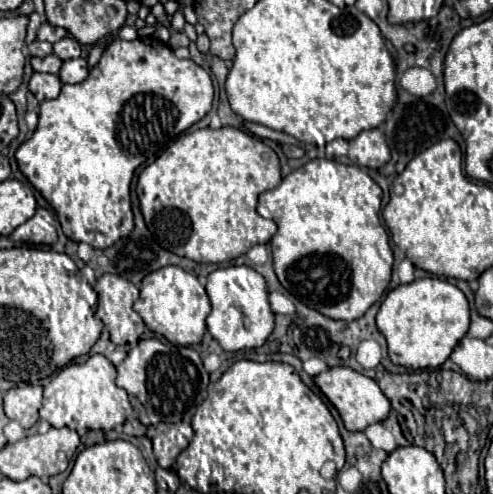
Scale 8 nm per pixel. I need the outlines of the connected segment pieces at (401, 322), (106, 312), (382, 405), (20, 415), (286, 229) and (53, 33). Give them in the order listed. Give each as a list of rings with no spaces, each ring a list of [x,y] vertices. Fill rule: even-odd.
[[[435,276],[397,286],[387,294],[377,312],[377,328],[387,338],[391,362],[413,370],[443,366],[459,340],[469,332],[469,324],[467,296],[455,284]]]
[[[105,274],[97,280],[95,292],[99,294],[95,316],[103,320],[111,334],[111,342],[133,348],[145,330],[141,316],[133,310],[139,288],[123,276]]]
[[[335,366],[335,368],[327,368],[325,372],[317,374],[313,378],[315,386],[329,398],[329,402],[337,408],[339,416],[343,418],[343,424],[347,430],[365,430],[369,424],[381,422],[383,418],[387,418],[389,414],[389,400],[385,398],[385,394],[381,392],[381,388],[377,386],[375,380],[347,368],[347,366]]]
[[[20,382],[5,392],[5,414],[9,420],[19,422],[23,428],[31,428],[39,420],[39,406],[43,398],[43,386]]]
[[[317,158],[283,178],[283,182],[259,196],[257,212],[277,224],[277,234],[271,238],[273,262],[279,282],[303,304],[333,320],[361,318],[387,290],[391,282],[393,252],[387,230],[379,218],[383,190],[359,166],[339,164],[327,158]]]
[[[41,24],[41,28],[39,28],[39,32],[37,32],[37,38],[39,40],[47,40],[47,42],[57,42],[59,40],[59,36],[57,36],[57,28],[55,26],[51,26],[51,24]]]

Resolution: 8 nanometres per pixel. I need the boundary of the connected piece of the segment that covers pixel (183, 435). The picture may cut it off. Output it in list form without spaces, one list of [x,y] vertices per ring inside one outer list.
[[[162,422],[155,426],[155,432],[157,434],[153,436],[153,452],[157,456],[157,462],[161,468],[173,468],[177,456],[193,438],[193,429],[183,422]]]

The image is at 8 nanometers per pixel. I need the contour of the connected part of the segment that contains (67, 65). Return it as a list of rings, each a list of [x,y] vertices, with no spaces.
[[[85,58],[67,60],[59,70],[59,78],[63,84],[81,84],[83,80],[87,80],[87,76],[89,76],[89,68]]]

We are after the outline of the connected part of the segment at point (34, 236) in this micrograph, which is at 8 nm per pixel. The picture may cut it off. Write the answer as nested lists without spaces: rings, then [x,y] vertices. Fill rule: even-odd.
[[[37,208],[35,216],[29,218],[25,224],[13,230],[11,240],[15,244],[45,244],[51,246],[57,242],[57,220],[53,212],[47,208]]]

